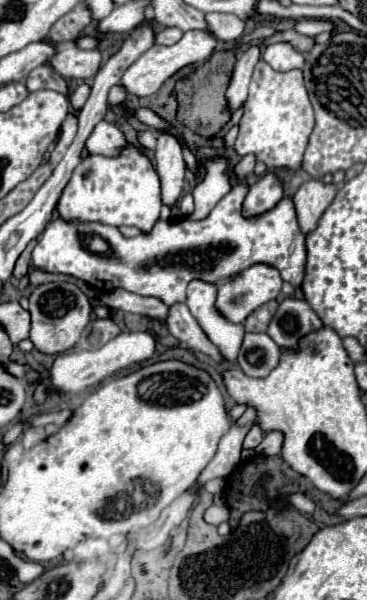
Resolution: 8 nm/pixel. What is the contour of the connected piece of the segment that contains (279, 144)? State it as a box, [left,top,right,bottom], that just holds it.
[234,59,314,169]

